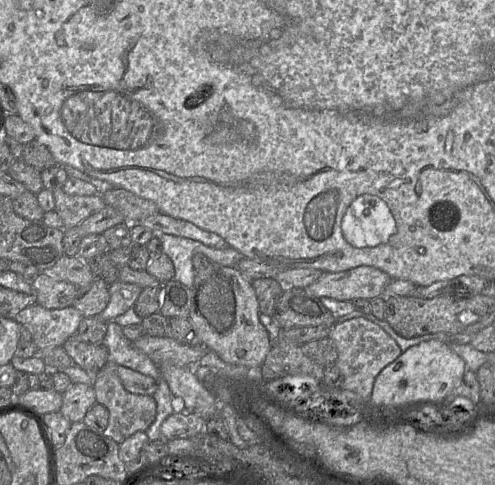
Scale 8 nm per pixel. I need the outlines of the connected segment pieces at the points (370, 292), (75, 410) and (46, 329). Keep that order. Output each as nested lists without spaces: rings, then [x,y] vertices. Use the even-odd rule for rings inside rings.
[[[359,266],[342,272],[324,272],[311,285],[304,288],[318,298],[329,297],[339,301],[372,300],[384,296],[392,278],[372,266]]]
[[[71,383],[63,393],[60,413],[71,423],[80,422],[95,403],[96,395],[92,385]]]
[[[35,303],[15,313],[12,319],[30,330],[32,341],[38,348],[39,354],[44,349],[63,346],[69,337],[77,333],[83,318],[83,314],[73,306],[63,309],[47,309]]]

